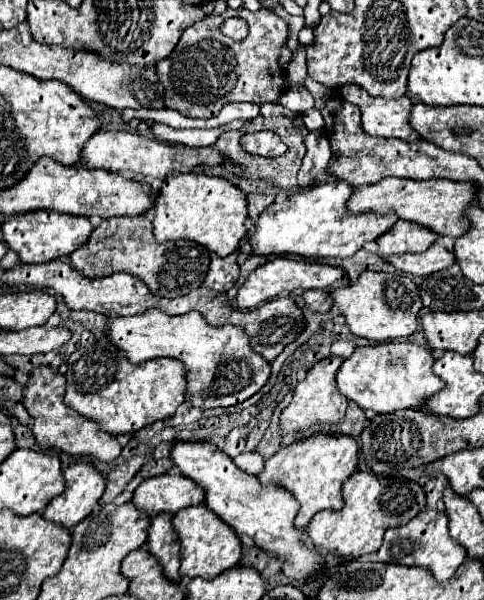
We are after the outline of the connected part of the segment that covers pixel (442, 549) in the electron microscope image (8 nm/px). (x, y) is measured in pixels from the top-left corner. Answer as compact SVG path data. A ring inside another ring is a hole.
M421 511L417 517L413 517L407 525L387 529L385 539L381 549L377 551L377 557L381 563L399 563L399 565L415 565L415 567L425 567L431 571L431 575L437 581L449 579L455 569L465 561L467 553L459 543L455 543L449 533L447 533L447 515L439 511Z

